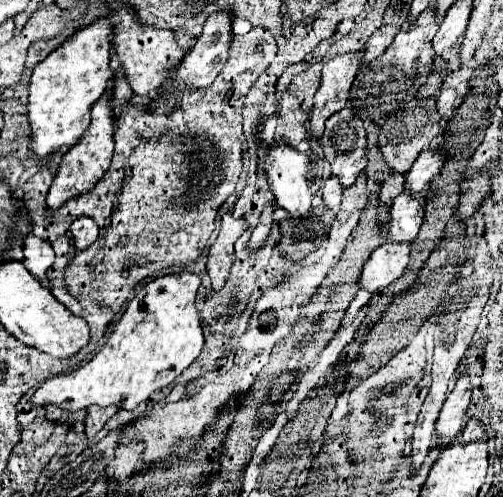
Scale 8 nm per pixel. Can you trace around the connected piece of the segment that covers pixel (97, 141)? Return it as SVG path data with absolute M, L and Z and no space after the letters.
M107 90L91 108L91 126L83 134L83 140L79 140L79 144L71 148L71 152L63 154L61 168L47 194L49 210L57 210L63 202L67 202L67 198L91 190L97 184L97 180L103 176L103 172L109 168L113 156L113 104L111 102L113 102L113 92Z

